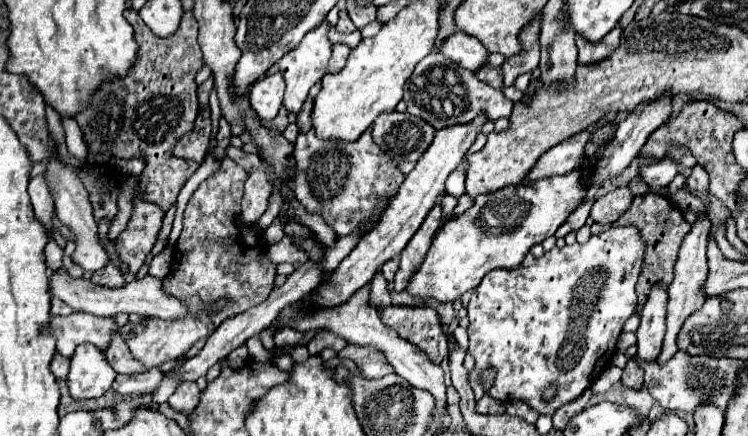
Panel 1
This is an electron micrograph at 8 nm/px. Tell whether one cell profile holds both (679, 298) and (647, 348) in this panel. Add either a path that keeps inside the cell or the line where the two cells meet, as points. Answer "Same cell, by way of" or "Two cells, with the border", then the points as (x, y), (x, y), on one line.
Two cells, with the border (657, 363), (657, 359), (660, 357), (662, 351), (663, 341), (667, 330), (666, 318), (667, 303), (669, 300), (669, 294), (667, 293), (667, 291)

